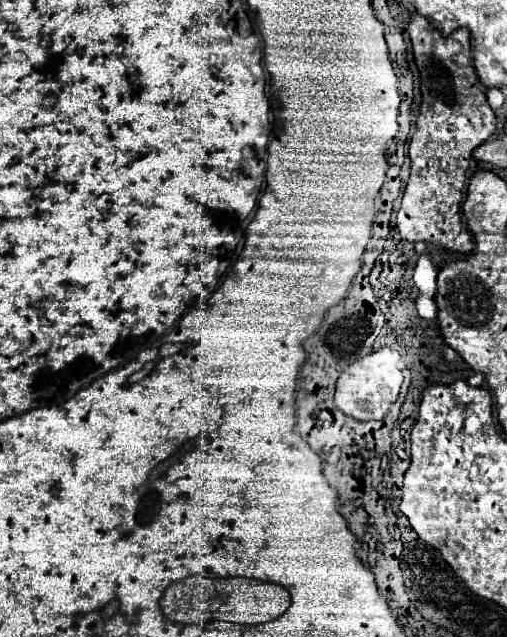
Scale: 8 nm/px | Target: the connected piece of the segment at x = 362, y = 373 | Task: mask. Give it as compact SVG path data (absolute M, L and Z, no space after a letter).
M380 347L342 371L336 383L336 405L338 409L356 419L356 421L380 421L390 407L396 403L402 385L402 369L400 369L400 353L388 347Z

